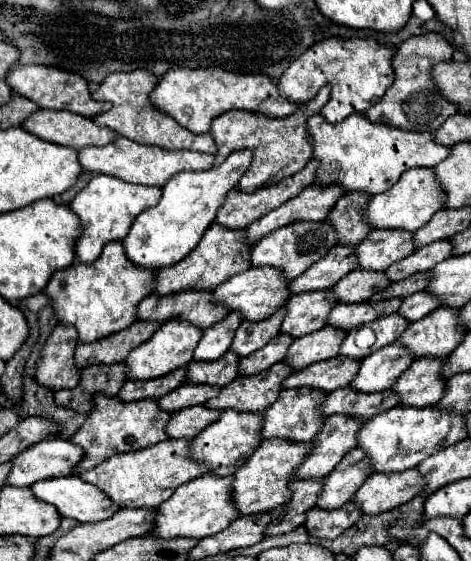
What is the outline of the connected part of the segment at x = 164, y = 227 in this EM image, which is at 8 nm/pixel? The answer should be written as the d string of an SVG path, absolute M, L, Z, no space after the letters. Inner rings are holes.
M238 150L230 154L230 158L226 158L220 166L212 166L206 172L184 170L182 174L170 178L162 188L162 200L156 206L144 210L134 220L130 234L122 240L130 262L142 268L164 268L186 258L214 222L218 206L222 206L226 194L238 186L238 178L242 178L242 174L250 168L250 162L250 150Z

